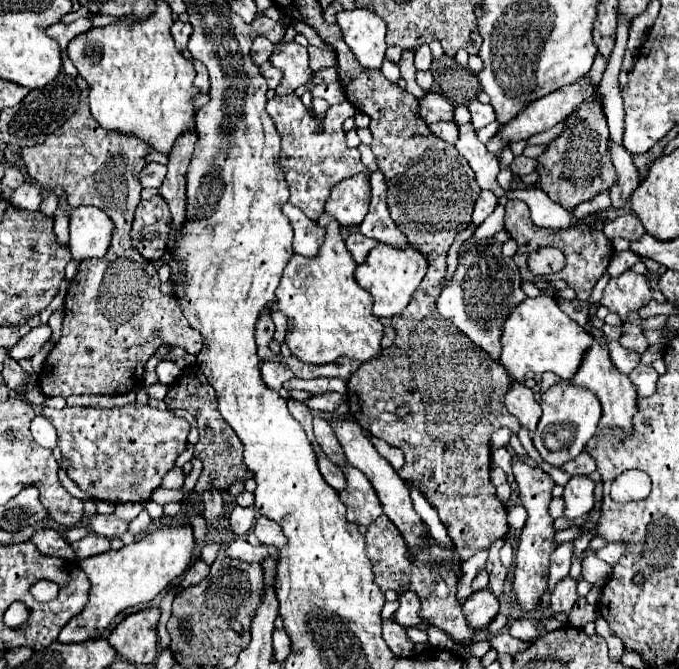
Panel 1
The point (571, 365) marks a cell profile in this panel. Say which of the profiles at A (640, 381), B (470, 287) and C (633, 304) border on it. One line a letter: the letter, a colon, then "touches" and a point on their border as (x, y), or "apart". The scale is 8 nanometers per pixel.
A: apart
B: touches (504, 323)
C: apart

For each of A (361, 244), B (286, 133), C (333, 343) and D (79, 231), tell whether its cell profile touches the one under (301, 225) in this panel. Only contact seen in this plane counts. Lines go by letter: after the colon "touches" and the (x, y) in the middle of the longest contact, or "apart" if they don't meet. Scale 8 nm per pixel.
A: apart
B: touches (302, 211)
C: touches (320, 245)
D: apart

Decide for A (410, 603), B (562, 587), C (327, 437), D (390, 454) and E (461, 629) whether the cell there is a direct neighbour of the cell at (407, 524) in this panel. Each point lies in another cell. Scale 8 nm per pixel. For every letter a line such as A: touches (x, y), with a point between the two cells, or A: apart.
A: apart
B: apart
C: touches (337, 439)
D: touches (383, 456)
E: touches (401, 535)

